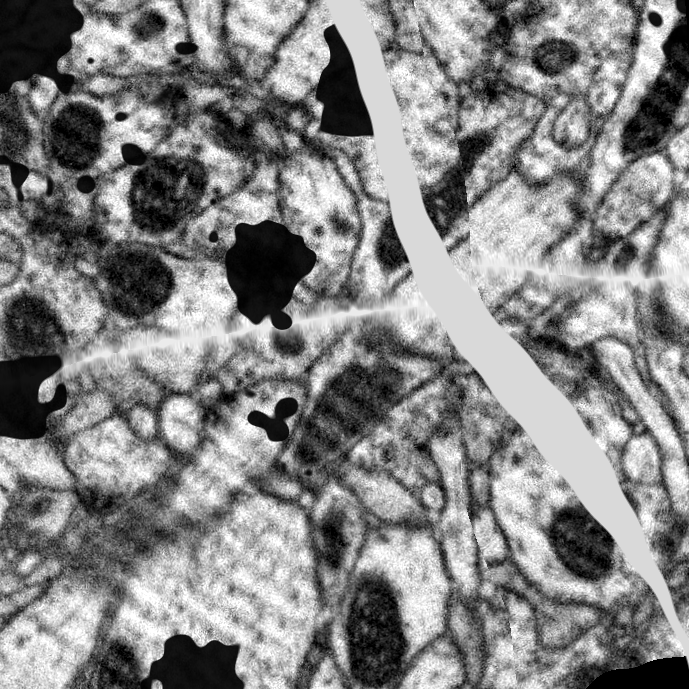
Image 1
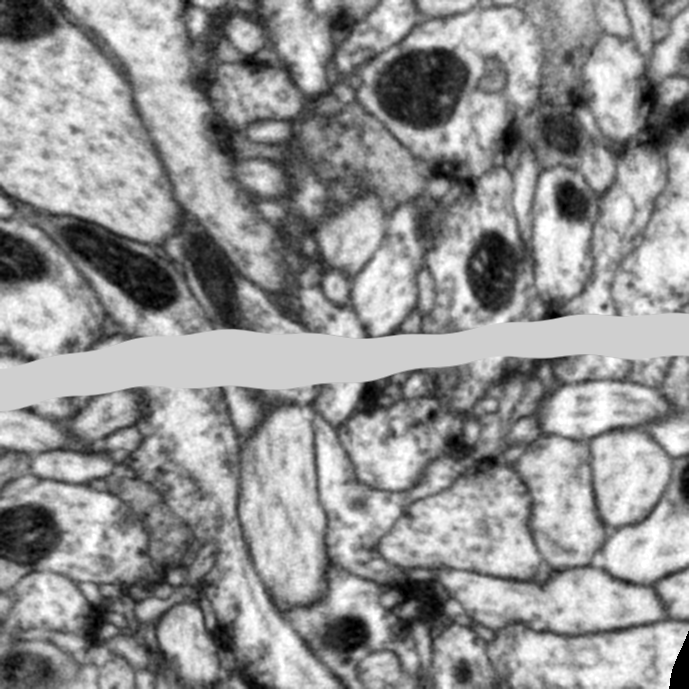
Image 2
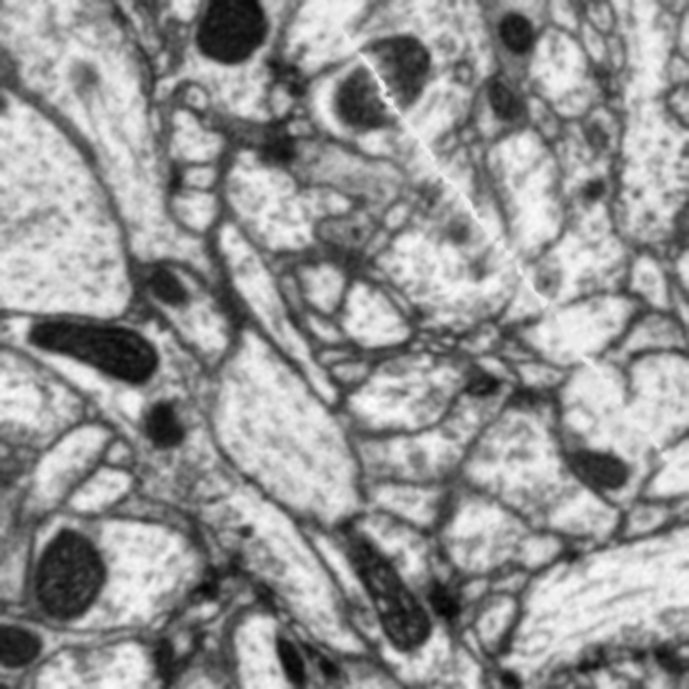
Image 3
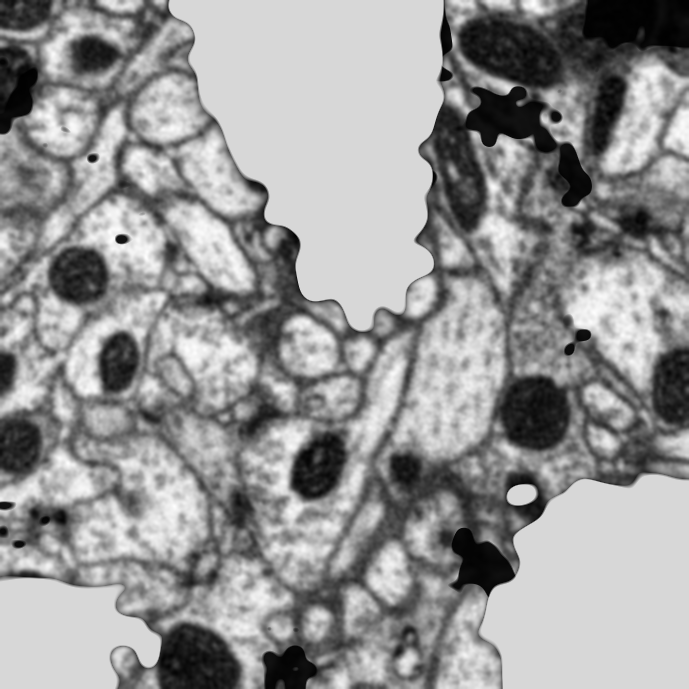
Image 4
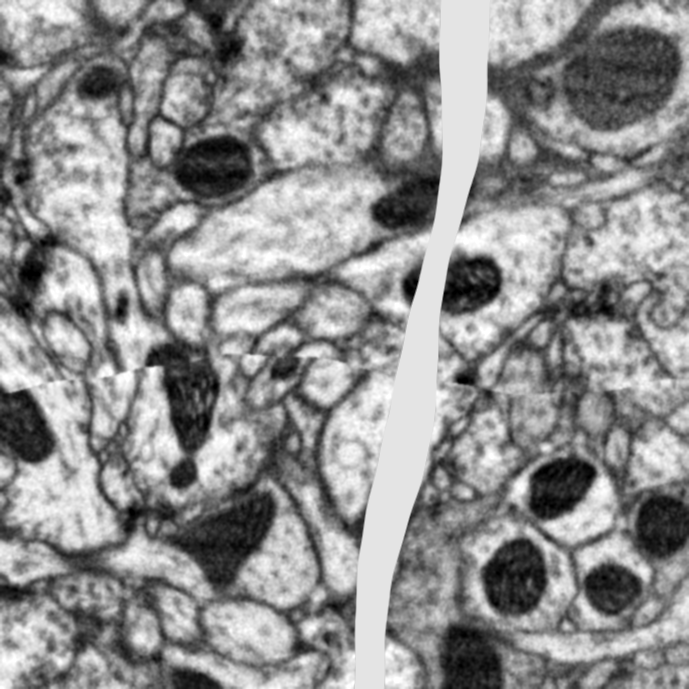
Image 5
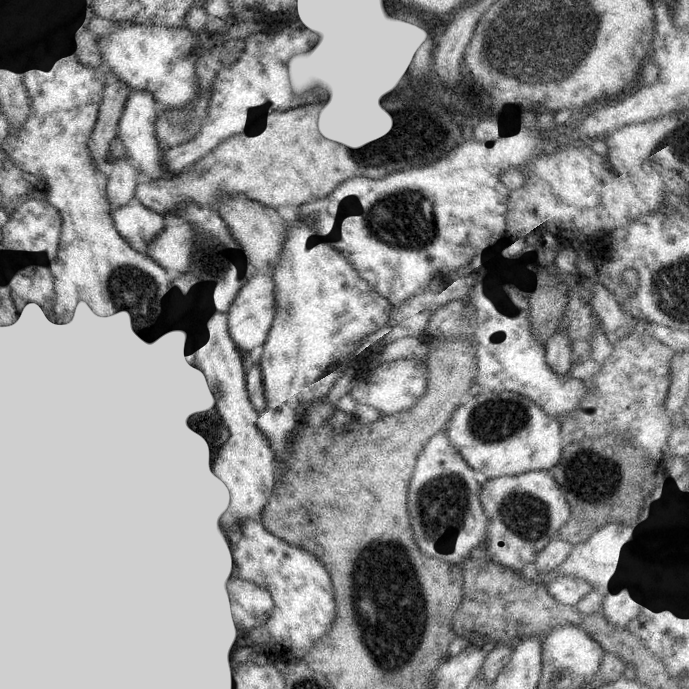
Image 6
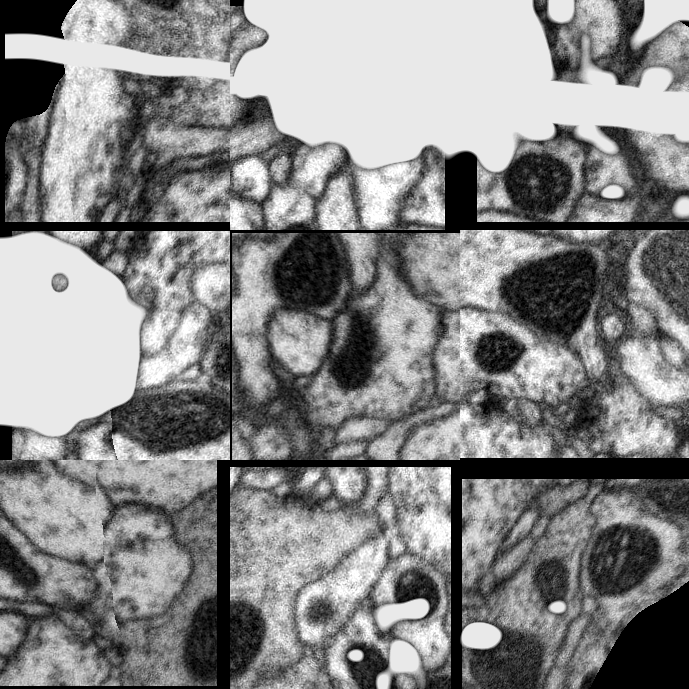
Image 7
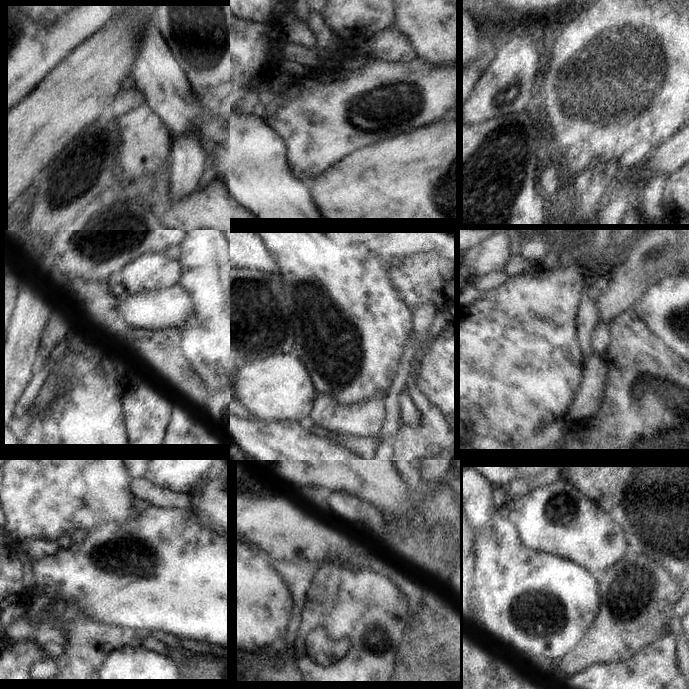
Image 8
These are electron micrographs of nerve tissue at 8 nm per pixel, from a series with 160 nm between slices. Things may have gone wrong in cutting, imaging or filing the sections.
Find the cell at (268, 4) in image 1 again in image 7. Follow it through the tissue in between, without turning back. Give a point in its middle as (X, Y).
(59, 515)

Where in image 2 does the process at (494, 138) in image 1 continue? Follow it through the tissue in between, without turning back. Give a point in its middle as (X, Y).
(358, 515)

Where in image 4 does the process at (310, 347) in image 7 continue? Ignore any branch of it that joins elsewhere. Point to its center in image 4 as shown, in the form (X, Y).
(308, 350)

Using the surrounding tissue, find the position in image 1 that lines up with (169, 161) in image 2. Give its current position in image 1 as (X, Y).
(206, 532)

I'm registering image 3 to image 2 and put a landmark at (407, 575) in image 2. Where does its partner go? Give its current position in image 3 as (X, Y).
(456, 549)

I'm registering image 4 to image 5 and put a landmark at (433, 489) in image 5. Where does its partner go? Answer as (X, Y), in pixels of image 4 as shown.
(194, 283)

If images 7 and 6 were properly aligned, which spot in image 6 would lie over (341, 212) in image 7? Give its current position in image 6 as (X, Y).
(201, 171)

